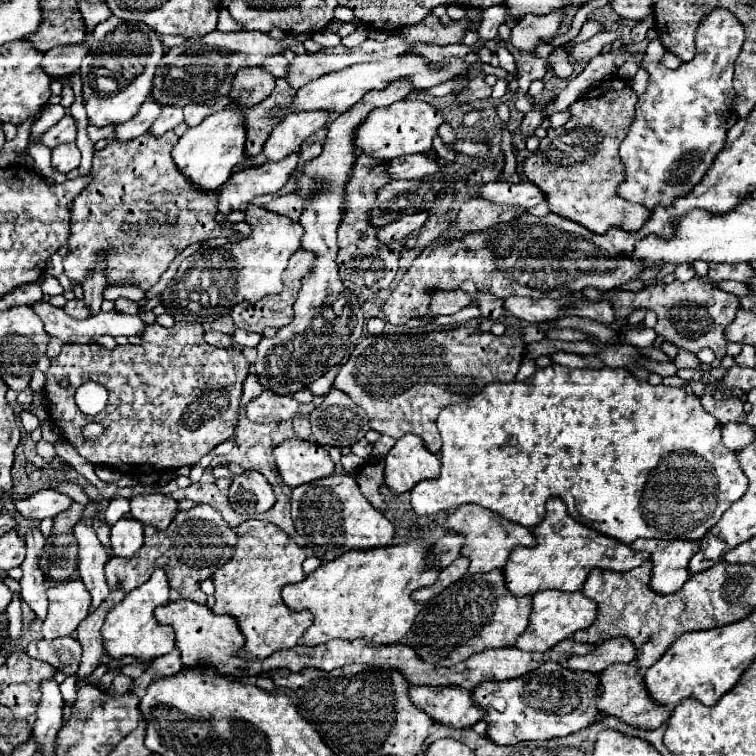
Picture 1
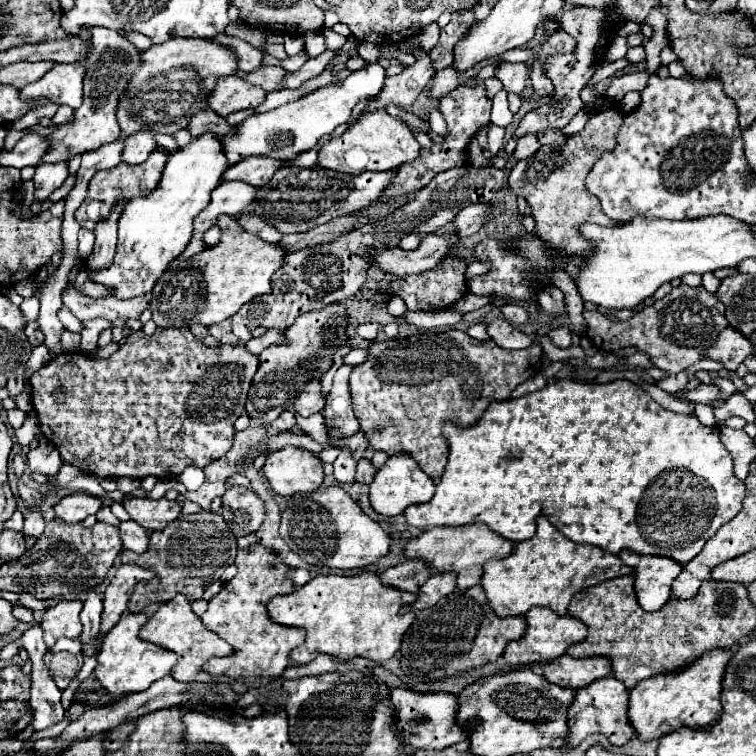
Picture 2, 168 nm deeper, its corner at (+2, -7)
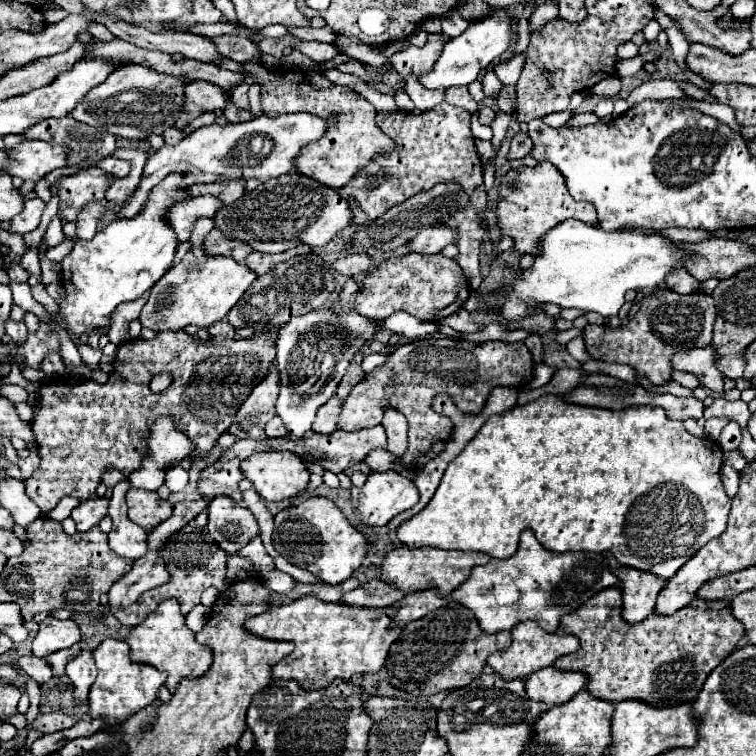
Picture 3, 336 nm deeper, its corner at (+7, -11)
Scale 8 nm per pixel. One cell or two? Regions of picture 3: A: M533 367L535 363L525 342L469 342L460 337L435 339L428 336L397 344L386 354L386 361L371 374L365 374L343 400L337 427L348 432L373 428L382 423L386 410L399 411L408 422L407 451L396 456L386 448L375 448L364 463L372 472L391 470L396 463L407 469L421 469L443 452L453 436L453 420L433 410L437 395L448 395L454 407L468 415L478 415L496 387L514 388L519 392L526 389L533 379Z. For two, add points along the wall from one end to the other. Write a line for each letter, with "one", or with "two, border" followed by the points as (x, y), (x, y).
A: one

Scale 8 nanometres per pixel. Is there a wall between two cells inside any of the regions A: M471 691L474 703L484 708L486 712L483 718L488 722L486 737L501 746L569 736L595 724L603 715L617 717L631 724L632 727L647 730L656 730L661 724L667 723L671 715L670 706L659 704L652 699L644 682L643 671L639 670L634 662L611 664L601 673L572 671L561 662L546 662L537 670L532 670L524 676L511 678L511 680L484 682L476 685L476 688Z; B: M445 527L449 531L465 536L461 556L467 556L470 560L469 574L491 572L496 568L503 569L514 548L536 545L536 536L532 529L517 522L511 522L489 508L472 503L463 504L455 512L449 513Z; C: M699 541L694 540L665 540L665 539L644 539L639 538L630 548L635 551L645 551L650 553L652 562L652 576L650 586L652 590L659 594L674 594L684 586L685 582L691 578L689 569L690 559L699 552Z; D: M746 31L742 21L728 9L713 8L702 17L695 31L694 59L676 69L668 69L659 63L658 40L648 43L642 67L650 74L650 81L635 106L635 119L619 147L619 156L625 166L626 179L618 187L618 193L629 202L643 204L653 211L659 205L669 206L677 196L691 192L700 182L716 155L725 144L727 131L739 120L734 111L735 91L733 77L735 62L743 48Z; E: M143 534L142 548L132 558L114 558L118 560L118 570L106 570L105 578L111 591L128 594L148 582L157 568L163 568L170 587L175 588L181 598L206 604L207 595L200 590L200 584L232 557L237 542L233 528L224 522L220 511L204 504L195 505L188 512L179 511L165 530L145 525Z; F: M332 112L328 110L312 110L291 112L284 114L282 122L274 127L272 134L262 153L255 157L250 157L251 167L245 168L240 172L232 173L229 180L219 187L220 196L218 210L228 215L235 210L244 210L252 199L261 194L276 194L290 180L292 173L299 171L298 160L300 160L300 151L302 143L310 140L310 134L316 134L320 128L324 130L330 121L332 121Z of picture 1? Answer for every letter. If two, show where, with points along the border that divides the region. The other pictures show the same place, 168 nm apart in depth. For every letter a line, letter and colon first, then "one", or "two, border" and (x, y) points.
A: two, border (599, 673), (599, 692), (596, 699), (596, 707), (603, 714)
B: one
C: one
D: one
E: one
F: two, border (298, 150), (291, 151), (280, 159), (269, 160), (259, 165), (251, 166)

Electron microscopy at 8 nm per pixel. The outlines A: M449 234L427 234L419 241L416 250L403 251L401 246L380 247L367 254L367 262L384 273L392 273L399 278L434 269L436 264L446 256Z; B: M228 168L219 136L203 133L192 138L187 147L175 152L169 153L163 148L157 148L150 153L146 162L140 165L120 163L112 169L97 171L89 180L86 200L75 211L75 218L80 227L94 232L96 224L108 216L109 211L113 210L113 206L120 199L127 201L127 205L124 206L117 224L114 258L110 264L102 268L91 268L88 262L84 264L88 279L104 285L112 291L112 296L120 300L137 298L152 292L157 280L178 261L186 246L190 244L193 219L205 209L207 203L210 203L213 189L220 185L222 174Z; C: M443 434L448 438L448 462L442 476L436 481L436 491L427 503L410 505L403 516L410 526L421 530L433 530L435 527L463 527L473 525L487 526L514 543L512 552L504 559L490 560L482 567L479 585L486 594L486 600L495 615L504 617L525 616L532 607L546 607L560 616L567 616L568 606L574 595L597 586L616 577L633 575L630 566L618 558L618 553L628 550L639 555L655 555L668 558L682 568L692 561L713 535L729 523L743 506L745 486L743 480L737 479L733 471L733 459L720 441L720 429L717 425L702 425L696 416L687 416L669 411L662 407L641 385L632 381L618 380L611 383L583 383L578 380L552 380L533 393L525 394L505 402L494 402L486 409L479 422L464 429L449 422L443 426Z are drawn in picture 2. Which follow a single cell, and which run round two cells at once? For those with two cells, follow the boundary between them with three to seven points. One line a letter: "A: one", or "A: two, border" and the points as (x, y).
A: one
B: two, border (169, 153), (161, 176), (153, 189), (145, 195), (136, 194), (127, 201)
C: two, border (514, 544), (532, 536), (535, 520), (542, 514), (571, 541), (593, 544), (616, 554)

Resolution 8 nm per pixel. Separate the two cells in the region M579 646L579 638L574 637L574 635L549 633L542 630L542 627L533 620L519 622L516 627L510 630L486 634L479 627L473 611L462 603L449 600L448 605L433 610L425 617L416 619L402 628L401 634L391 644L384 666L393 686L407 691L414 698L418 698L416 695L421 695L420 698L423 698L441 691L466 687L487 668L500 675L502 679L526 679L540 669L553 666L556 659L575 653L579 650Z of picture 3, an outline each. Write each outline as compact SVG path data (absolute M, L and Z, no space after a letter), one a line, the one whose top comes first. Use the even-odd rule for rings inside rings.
M449 600L448 605L416 619L402 628L401 634L391 644L384 663L390 683L407 691L414 698L466 687L487 669L487 658L510 647L510 630L486 634L479 627L470 609L462 603Z
M533 620L519 622L516 627L510 629L510 632L512 639L510 647L503 651L496 651L487 658L487 668L506 680L526 679L540 669L553 666L556 659L575 653L580 646L579 638L574 637L574 635L549 633L542 630L542 627L538 626L538 623L533 622Z

